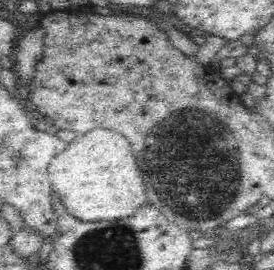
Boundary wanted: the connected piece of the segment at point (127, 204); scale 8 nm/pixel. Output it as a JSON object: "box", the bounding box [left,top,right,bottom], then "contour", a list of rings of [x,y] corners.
{"box":[48,127,148,222],"contour":[[[98,127],[75,135],[74,140],[50,161],[48,174],[52,190],[58,194],[67,212],[82,222],[130,217],[142,204],[148,204],[132,145],[123,134],[113,130]]]}

